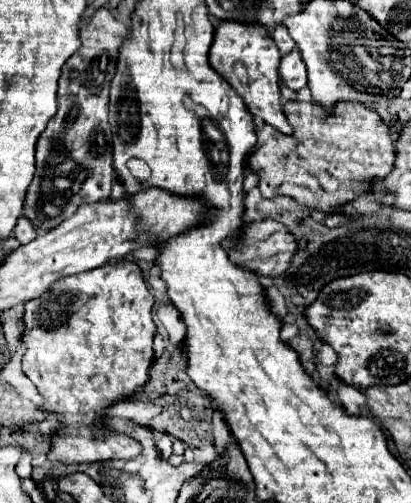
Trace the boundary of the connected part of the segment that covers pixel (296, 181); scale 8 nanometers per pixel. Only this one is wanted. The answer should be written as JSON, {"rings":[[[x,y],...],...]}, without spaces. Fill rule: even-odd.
{"rings":[[[287,101],[285,115],[289,125],[293,127],[291,135],[283,135],[277,129],[263,125],[257,129],[257,149],[248,158],[248,168],[257,173],[259,189],[265,199],[273,199],[277,195],[289,195],[303,205],[315,207],[319,211],[331,211],[333,207],[347,203],[357,197],[359,187],[365,187],[369,179],[381,179],[389,175],[393,169],[395,159],[395,145],[387,131],[387,125],[381,117],[365,107],[363,103],[337,103],[335,113],[327,111],[319,103],[301,103],[301,101]]]}

